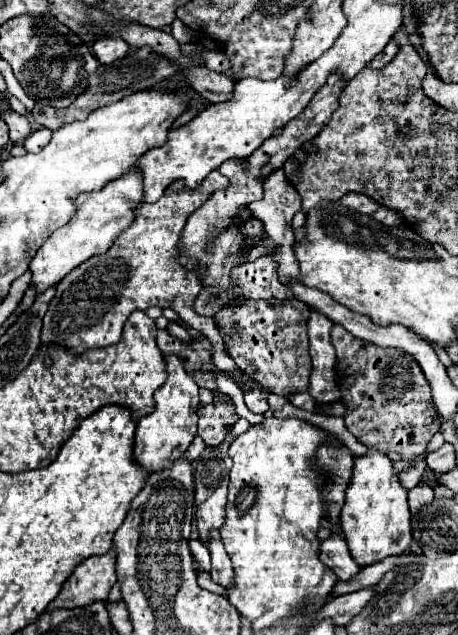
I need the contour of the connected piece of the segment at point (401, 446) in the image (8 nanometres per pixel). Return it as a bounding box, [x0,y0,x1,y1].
[330,324,442,490]

